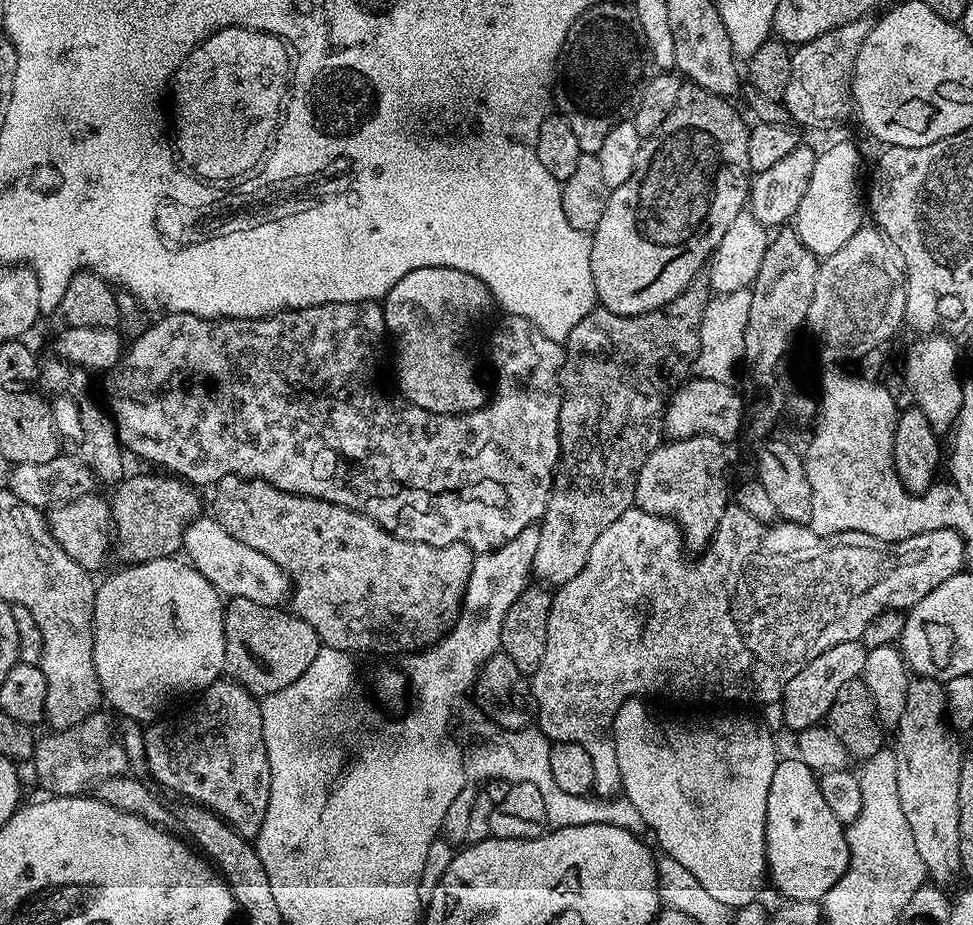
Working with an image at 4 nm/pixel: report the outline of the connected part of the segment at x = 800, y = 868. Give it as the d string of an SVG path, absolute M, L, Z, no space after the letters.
M798 758L781 759L770 782L770 798L766 798L766 858L770 884L773 884L788 902L823 901L830 886L834 886L834 882L838 882L838 878L842 878L842 874L846 874L848 869L850 850L845 825L840 824L838 818L834 818L834 814L827 808L817 773Z

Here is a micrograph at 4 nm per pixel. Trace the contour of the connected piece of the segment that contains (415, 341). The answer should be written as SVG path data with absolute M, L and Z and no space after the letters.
M434 264L430 268L422 270L410 270L410 274L406 274L406 278L402 278L393 288L387 289L386 295L382 301L384 309L384 317L386 318L386 326L388 327L388 336L394 341L394 352L396 348L396 380L398 391L409 404L414 406L422 406L422 410L427 412L453 413L473 412L484 407L486 403L486 392L484 396L484 388L480 385L480 380L476 377L476 368L472 365L472 360L463 352L464 335L468 332L468 327L475 320L480 320L487 310L488 304L493 303L492 293L488 291L488 285L483 280L474 278L474 274L466 274L466 270L454 270L453 268L443 268L440 264Z

